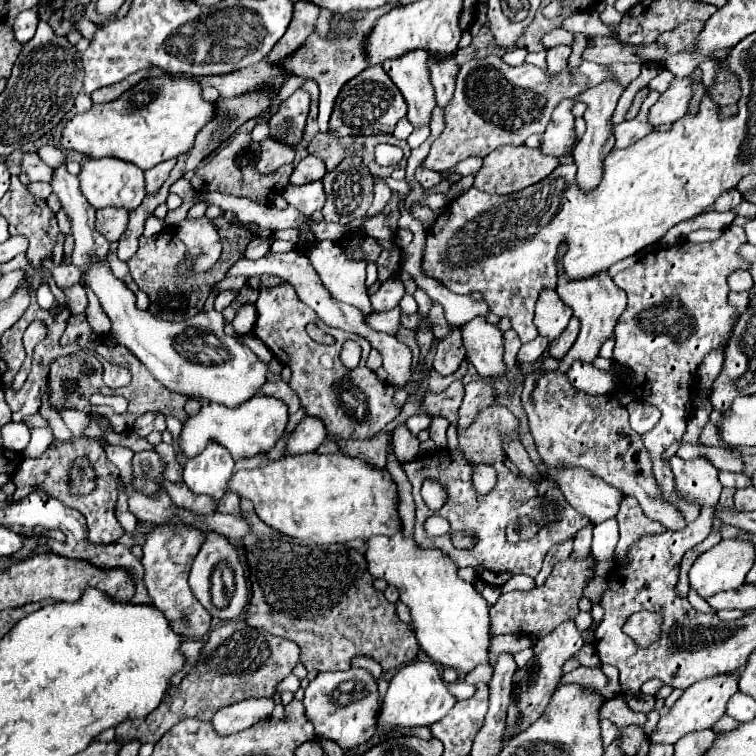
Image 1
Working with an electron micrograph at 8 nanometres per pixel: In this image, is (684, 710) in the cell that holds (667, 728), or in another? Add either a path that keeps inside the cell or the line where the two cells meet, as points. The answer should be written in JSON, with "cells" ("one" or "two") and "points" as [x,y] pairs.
{"cells":"one","points":[[676,719]]}

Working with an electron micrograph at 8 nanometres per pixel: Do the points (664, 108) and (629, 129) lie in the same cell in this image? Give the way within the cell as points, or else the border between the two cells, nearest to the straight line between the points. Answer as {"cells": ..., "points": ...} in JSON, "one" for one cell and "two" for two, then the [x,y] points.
{"cells":"two","points":[[655,129],[654,127],[651,127],[651,124],[648,120],[648,116],[650,108],[654,106],[654,104],[656,104],[661,94]]}

